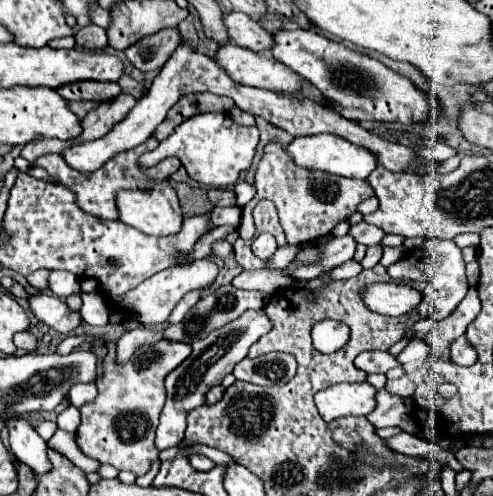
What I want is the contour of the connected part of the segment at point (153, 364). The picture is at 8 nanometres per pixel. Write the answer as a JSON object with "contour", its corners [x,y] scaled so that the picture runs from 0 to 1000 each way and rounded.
{"contour":[[[217,690],[221,714],[209,730],[209,758],[197,762],[201,794],[189,810],[160,823],[164,859],[156,863],[156,899],[160,907],[201,927],[205,935],[225,935],[237,948],[262,948],[278,960],[290,960],[306,935],[323,923],[323,907],[310,895],[314,863],[323,855],[323,831],[335,815],[335,758],[359,742],[383,714],[383,694],[331,690],[314,698],[290,698],[254,738],[233,738],[233,690]]]}

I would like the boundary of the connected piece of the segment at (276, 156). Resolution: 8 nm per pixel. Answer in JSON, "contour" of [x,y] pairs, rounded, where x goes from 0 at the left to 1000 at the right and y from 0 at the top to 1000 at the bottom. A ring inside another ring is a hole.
{"contour":[[[562,286],[538,294],[538,315],[525,327],[513,375],[521,379],[521,391],[509,407],[501,407],[493,415],[485,476],[493,484],[513,484],[513,476],[521,472],[521,460],[517,460],[517,448],[509,435],[513,415],[525,403],[550,403],[566,427],[566,444],[570,444],[570,456],[578,464],[582,488],[598,492],[598,496],[671,472],[671,464],[688,448],[708,444],[724,427],[724,415],[736,403],[757,395],[757,383],[740,363],[724,367],[716,359],[667,355],[655,347],[631,347],[631,343],[598,335],[590,327],[590,319],[582,315],[582,306],[574,302],[574,294]]]}

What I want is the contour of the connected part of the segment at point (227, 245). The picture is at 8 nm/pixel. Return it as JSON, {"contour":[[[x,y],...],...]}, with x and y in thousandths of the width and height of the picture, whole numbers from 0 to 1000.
{"contour":[[[440,484],[436,492],[432,492],[432,516],[436,520],[448,520],[448,524],[456,524],[456,520],[465,520],[473,512],[473,496],[469,496],[469,488],[465,484]]]}

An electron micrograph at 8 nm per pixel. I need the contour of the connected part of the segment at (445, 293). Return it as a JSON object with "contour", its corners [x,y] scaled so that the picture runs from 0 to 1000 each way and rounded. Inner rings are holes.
{"contour":[[[866,484],[862,500],[840,502],[840,508],[822,516],[813,528],[789,536],[785,548],[801,569],[828,571],[854,591],[856,603],[866,601],[856,605],[872,611],[866,639],[882,645],[899,645],[903,637],[911,637],[951,585],[947,556],[943,556],[943,528],[935,504],[919,484]],[[824,565],[854,567],[826,569]]]}

